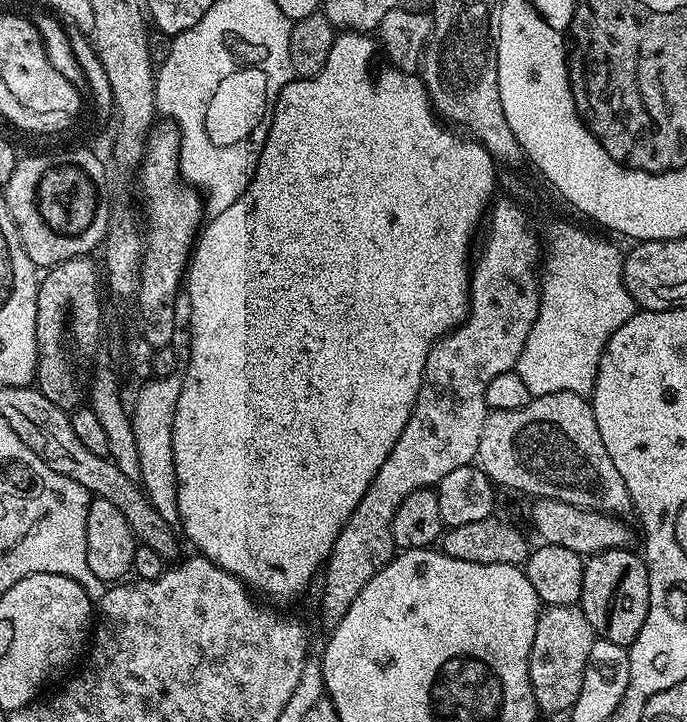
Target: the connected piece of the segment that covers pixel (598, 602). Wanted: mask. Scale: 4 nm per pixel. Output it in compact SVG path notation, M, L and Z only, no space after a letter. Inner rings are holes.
M611 548L587 557L579 608L603 639L625 646L632 644L638 630L642 630L642 622L646 622L646 610L650 610L650 582L643 555L632 548Z

